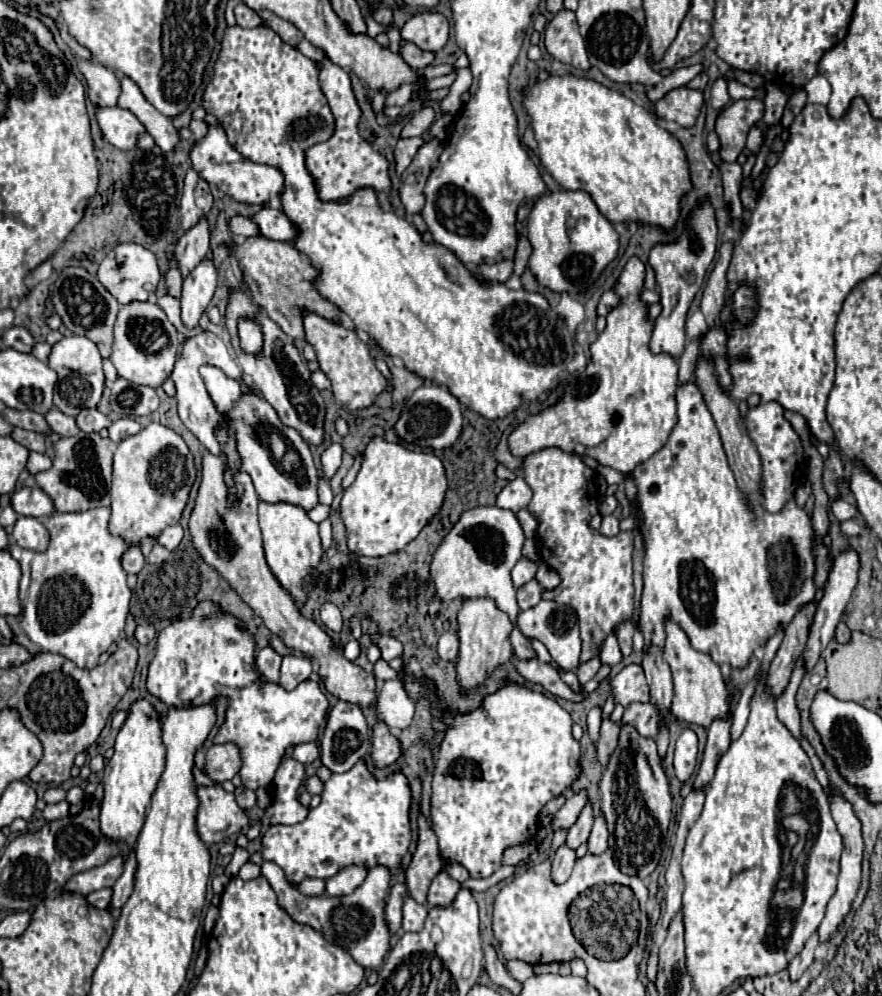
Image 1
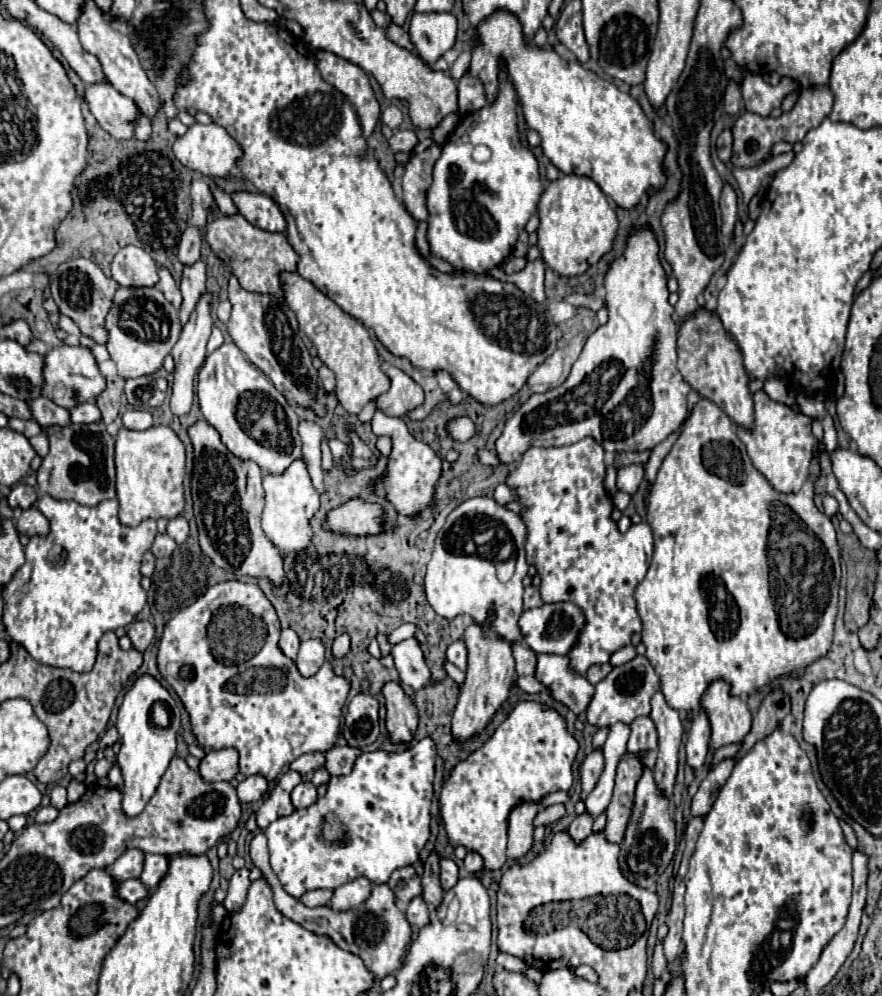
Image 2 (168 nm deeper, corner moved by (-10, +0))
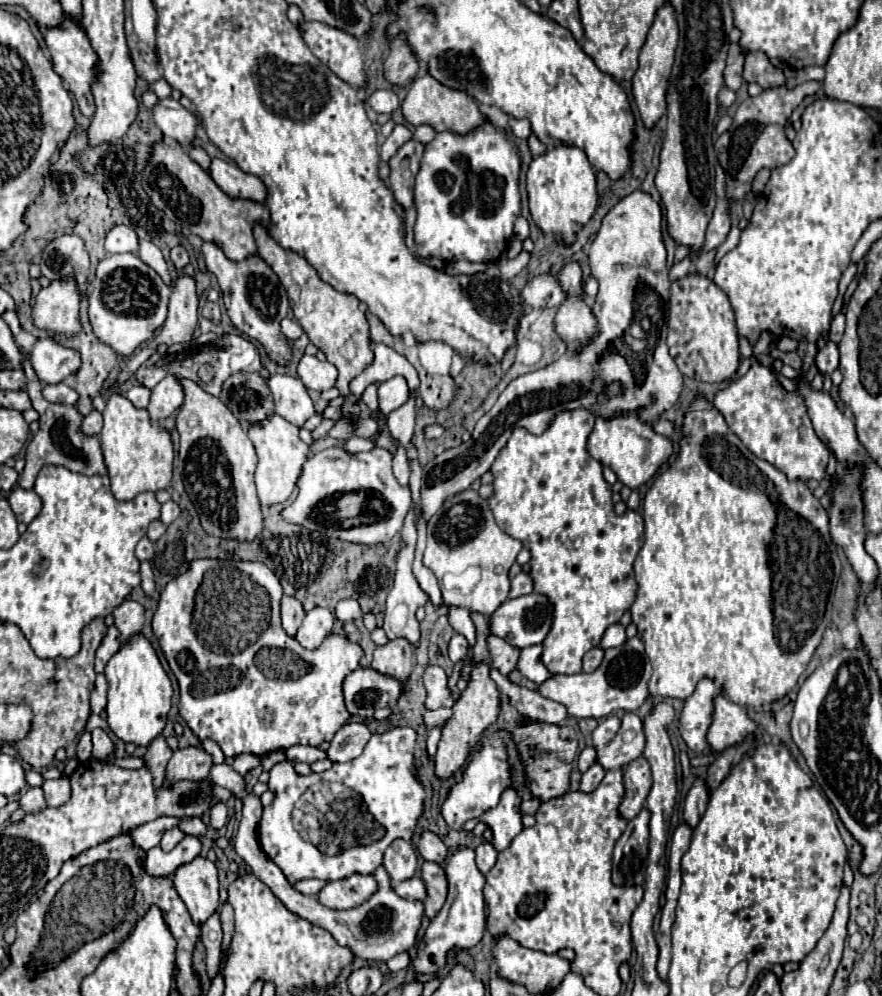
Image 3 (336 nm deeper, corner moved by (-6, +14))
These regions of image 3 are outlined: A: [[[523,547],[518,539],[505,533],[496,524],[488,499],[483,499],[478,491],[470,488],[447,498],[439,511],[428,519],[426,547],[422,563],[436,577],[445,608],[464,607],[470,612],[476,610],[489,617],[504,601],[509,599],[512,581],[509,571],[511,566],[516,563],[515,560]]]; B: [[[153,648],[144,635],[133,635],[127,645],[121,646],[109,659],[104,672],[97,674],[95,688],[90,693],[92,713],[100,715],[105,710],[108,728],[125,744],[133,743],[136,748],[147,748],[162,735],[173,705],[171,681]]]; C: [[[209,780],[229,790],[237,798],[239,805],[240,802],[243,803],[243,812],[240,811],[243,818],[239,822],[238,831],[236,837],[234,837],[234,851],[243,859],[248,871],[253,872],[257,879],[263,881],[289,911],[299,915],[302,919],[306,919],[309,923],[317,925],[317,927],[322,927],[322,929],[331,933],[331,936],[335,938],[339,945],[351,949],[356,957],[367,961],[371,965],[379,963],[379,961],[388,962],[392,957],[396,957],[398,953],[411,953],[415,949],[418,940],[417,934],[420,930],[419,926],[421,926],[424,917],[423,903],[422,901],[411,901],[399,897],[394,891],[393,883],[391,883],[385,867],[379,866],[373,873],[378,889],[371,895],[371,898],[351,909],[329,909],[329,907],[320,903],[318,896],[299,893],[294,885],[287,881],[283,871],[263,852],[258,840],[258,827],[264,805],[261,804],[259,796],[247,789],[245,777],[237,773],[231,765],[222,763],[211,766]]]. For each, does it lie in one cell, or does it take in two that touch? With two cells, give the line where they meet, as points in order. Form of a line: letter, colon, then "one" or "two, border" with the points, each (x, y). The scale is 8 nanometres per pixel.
A: one
B: two, border (104, 671), (107, 682), (105, 709)
C: one

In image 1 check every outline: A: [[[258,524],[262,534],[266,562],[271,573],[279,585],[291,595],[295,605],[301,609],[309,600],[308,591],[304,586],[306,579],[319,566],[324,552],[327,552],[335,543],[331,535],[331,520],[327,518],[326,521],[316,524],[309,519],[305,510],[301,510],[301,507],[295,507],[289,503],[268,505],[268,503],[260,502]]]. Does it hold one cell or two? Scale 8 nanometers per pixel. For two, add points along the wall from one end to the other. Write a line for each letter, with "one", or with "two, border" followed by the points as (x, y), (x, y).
A: two, border (318, 524), (320, 545), (324, 551)

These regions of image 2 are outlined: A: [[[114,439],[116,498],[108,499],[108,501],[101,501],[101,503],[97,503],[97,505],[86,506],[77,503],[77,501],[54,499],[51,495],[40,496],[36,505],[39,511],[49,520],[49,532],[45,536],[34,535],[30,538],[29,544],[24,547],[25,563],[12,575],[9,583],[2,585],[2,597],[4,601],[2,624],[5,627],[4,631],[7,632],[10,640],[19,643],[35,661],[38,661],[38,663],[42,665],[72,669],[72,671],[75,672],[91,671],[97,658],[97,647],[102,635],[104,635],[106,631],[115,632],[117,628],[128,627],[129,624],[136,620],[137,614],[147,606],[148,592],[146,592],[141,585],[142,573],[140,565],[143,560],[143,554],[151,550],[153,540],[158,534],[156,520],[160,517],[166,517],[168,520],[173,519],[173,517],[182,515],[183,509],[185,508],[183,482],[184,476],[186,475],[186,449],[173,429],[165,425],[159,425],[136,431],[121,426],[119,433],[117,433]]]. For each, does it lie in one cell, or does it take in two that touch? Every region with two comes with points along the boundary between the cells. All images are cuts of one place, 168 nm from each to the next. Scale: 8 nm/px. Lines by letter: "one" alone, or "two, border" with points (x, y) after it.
A: two, border (116, 498), (117, 515), (121, 523), (133, 526), (139, 524), (145, 518), (156, 519)

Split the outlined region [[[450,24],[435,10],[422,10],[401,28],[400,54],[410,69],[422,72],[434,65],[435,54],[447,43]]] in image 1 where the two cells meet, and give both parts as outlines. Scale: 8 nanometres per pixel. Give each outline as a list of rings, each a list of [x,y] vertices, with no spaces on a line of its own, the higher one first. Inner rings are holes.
[[[422,10],[403,25],[400,36],[403,42],[436,54],[447,43],[449,30],[450,24],[442,13]]]
[[[403,42],[400,43],[400,54],[403,57],[403,60],[407,62],[410,69],[416,70],[419,73],[422,72],[425,67],[429,65],[434,65],[435,63],[435,54],[429,51],[421,51],[413,44]]]

